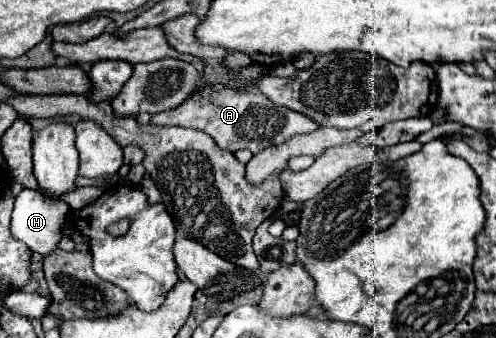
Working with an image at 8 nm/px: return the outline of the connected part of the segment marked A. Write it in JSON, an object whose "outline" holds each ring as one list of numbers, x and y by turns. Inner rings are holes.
{"outline":[[204,90,184,100,174,110,154,114,150,122,158,126,168,124,204,130,208,136,214,138,214,142,218,142,218,146,230,152,248,148,252,154,262,152,264,148,274,144,282,144,286,138,292,138,294,134,308,134,318,128,318,124,312,118,270,102,262,92,250,90]]}

